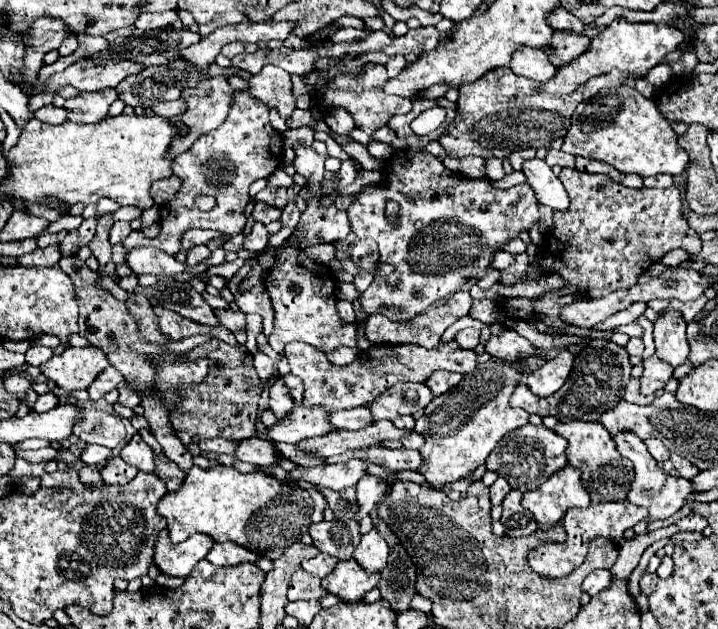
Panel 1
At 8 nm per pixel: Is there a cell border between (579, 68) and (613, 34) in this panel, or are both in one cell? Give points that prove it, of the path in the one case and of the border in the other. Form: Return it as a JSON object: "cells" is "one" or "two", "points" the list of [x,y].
{"cells":"one","points":[[603,56]]}

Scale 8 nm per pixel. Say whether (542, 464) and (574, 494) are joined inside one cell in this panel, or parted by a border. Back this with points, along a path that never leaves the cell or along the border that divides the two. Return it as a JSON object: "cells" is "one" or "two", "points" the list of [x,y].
{"cells":"two","points":[[523,494],[528,491],[537,491],[537,488],[540,488],[541,484],[545,483],[545,480],[555,475],[567,464]]}

